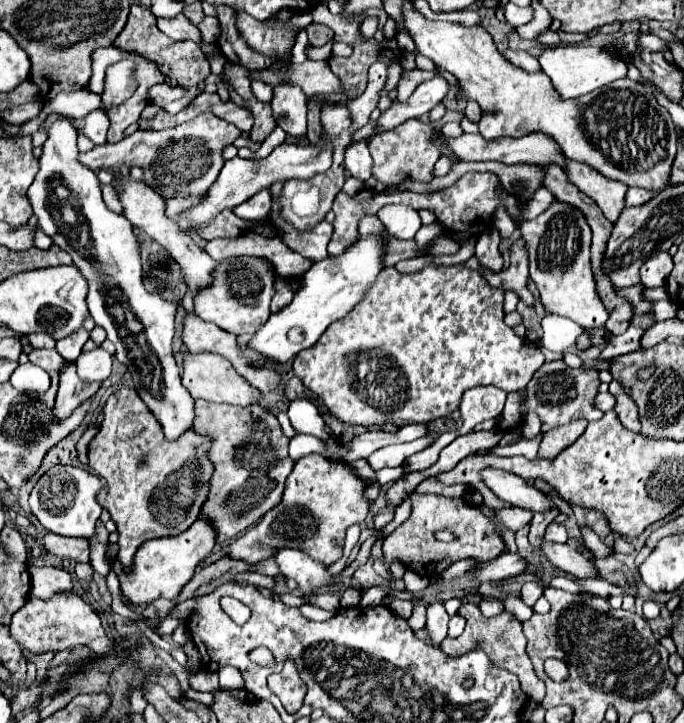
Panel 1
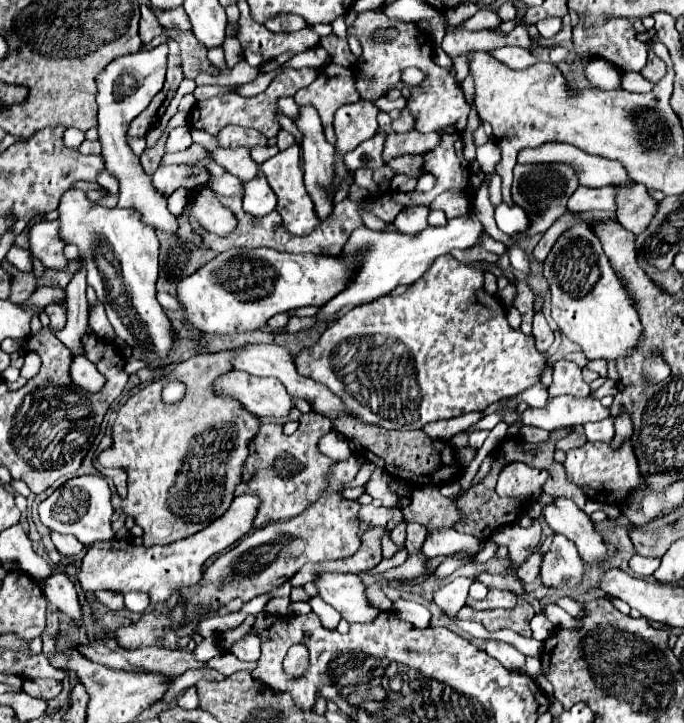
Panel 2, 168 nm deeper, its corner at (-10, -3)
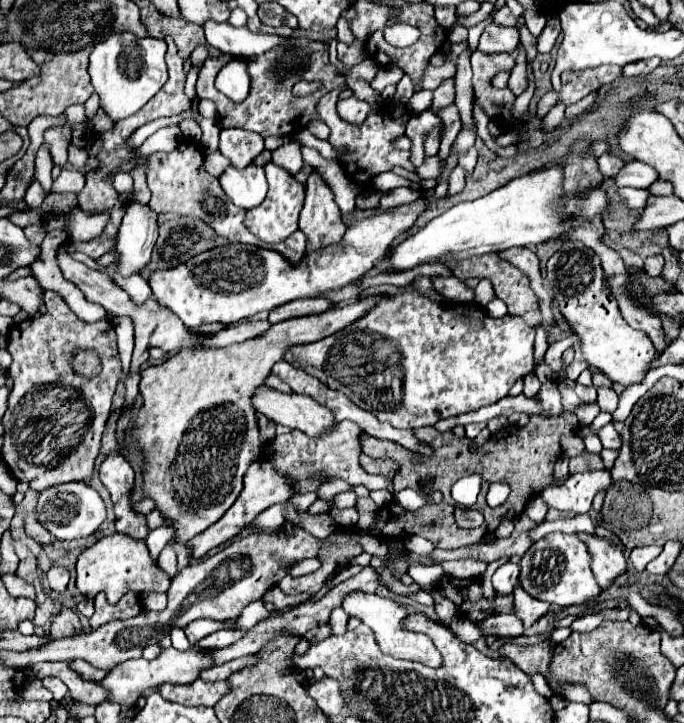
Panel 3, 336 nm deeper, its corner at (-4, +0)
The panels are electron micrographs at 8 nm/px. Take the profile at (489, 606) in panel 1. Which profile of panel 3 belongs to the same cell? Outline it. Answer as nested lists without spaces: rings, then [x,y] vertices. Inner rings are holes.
[[[505,562],[503,566],[499,566],[497,572],[493,574],[493,588],[495,588],[495,592],[501,594],[501,596],[511,594],[513,588],[515,588],[517,576],[519,576],[519,566],[517,564]]]

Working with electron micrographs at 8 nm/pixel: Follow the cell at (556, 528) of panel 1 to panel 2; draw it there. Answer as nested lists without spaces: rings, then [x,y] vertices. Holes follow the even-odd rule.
[[[555,535],[549,551],[543,553],[539,577],[545,587],[577,587],[583,579],[583,559],[579,557],[575,543],[563,535]]]

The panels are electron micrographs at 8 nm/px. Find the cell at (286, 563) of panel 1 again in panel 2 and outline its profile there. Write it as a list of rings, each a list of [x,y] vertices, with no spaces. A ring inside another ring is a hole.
[[[323,573],[315,583],[321,599],[335,607],[347,623],[371,623],[381,613],[367,601],[365,585],[353,573]]]

